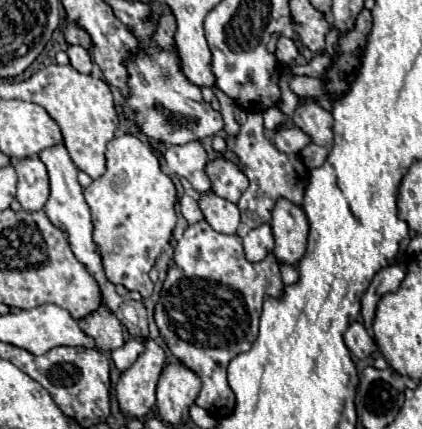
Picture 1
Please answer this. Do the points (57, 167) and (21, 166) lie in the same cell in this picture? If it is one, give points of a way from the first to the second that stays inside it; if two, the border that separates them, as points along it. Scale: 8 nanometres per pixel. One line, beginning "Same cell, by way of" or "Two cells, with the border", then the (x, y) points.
Two cells, with the border (39, 156), (39, 158), (44, 162), (46, 169), (48, 170), (50, 184), (50, 196), (46, 205), (44, 205), (43, 210)

